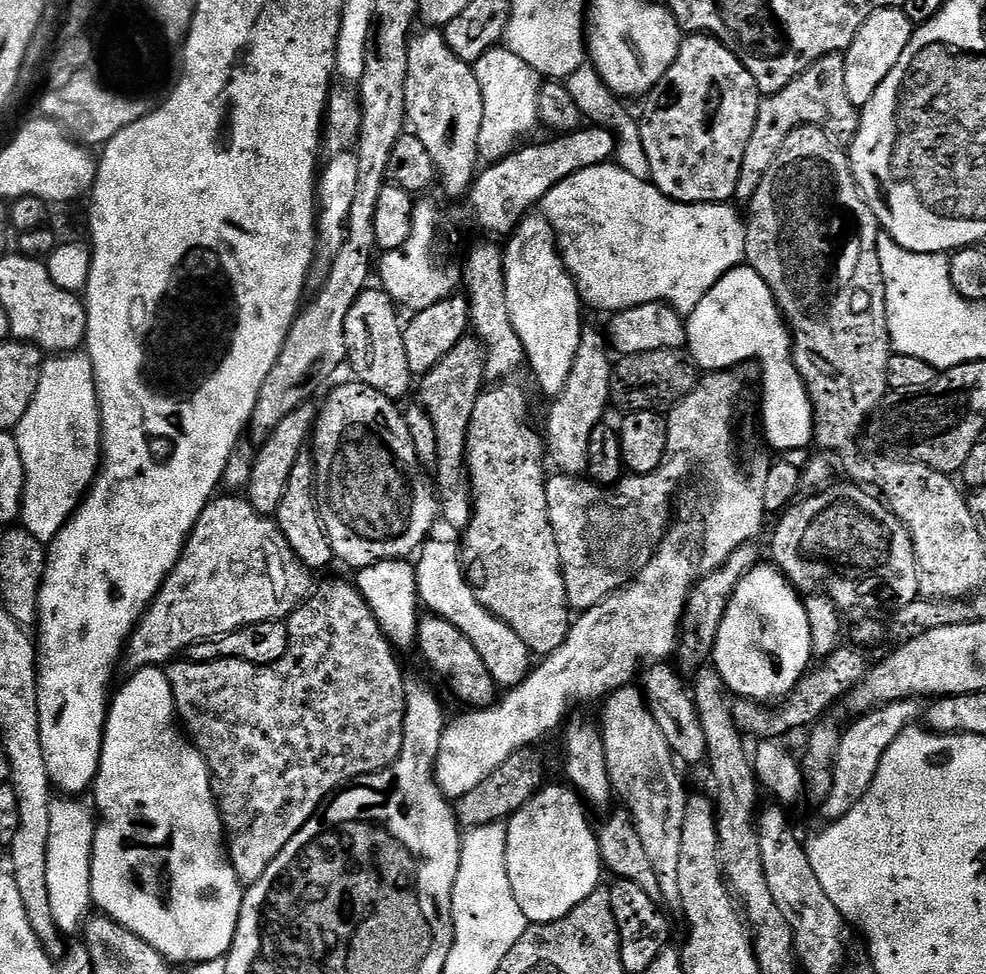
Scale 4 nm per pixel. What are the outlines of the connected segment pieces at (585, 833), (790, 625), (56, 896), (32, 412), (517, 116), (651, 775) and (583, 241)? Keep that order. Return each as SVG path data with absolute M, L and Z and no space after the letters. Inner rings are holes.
M545 785L506 822L506 868L510 886L515 902L531 925L549 924L577 908L601 885L600 876L604 874L599 837L586 818L587 809L571 787L562 786Z
M767 563L757 564L738 582L718 630L714 649L715 670L726 682L729 693L757 702L776 702L787 696L796 689L796 683L809 671L814 660L808 605L801 593L788 583L787 576L779 568Z
M56 798L50 810L50 846L46 850L46 886L50 889L50 910L54 910L54 920L61 933L79 933L82 925L89 919L93 911L92 887L92 847L96 837L98 813L91 799L88 798Z
M56 354L45 359L30 410L26 410L14 435L24 467L22 524L34 539L47 546L88 495L102 463L100 403L88 355Z
M507 46L492 48L482 58L478 58L474 65L478 86L482 86L482 98L484 99L484 119L489 125L500 124L500 128L516 140L524 136L532 127L538 124L538 94L542 77L518 54L514 54Z
M636 686L618 688L603 704L602 731L610 782L615 795L628 803L627 811L636 821L642 846L658 877L661 903L667 911L681 913L684 908L679 891L678 861L682 850L680 831L685 825L689 791L676 773L677 761L672 747L666 738L662 738L658 722L654 722L652 712L648 711L643 691Z
M609 162L598 166L590 166L590 170L578 170L578 174L570 174L570 178L558 182L558 186L554 186L554 190L550 190L550 194L546 194L543 198L542 215L556 232L560 257L564 259L564 268L572 275L572 280L580 291L580 299L587 307L589 304L592 308L601 308L602 311L608 312L607 314L615 314L625 311L627 308L663 301L673 306L677 312L687 314L693 312L698 306L698 302L702 302L704 295L731 268L739 268L745 263L744 251L746 250L746 234L748 233L746 220L741 213L739 216L731 208L732 206L728 202L722 204L683 204L677 200L672 200L668 196L663 196L656 189L655 184L642 178L634 178L632 174L628 174L626 170L620 168L617 163Z

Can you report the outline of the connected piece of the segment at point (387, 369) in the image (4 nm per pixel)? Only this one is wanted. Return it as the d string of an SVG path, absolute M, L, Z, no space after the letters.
M379 286L365 288L354 306L350 306L350 314L346 314L347 363L356 371L355 379L397 402L403 401L403 396L414 388L410 362L406 362L406 342L399 314L396 303Z

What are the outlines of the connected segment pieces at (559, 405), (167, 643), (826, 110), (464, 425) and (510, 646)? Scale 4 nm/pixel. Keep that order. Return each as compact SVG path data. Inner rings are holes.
M585 327L580 334L578 354L574 358L574 366L570 370L570 378L566 378L566 386L559 396L551 401L552 409L548 412L548 432L546 431L546 452L557 464L559 471L565 476L583 477L588 471L588 451L590 450L590 434L594 434L594 426L604 419L604 411L610 408L612 391L612 369L614 360L610 355L610 345L603 331Z
M220 494L208 501L184 544L180 561L132 631L132 637L126 645L126 664L128 660L129 669L171 665L179 657L176 656L179 652L180 655L187 653L195 644L237 632L248 624L271 620L287 621L313 595L313 573L300 561L298 554L290 550L290 542L286 542L286 534L282 534L275 519L258 514L258 510L254 510L243 495L228 495L232 496Z
M840 54L823 56L821 60L814 62L814 66L810 66L810 70L794 78L790 86L761 99L754 134L750 134L750 142L746 146L746 158L743 159L735 199L751 201L752 195L764 181L764 175L768 173L770 166L774 166L786 138L790 138L794 129L802 128L806 124L828 126L831 120L830 132L836 138L855 136L860 125L860 112L854 106L854 102L850 102L850 94L846 94L846 62Z
M465 338L434 366L418 384L419 403L424 405L428 421L438 442L438 454L434 465L434 484L438 489L440 516L452 528L463 530L472 521L472 486L468 482L466 467L466 438L470 430L470 416L474 414L475 403L486 387L484 374L484 346L475 338Z
M429 539L419 549L420 561L415 561L414 564L416 595L421 605L431 615L440 616L446 622L458 626L458 630L462 630L462 634L466 634L466 638L474 642L474 650L482 654L482 662L486 662L486 670L490 670L497 686L504 690L518 686L528 677L530 671L530 653L527 646L522 642L522 638L518 638L518 634L514 634L514 630L510 630L510 626L506 626L506 622L490 614L486 606L478 602L476 591L468 585L461 545L436 539Z

